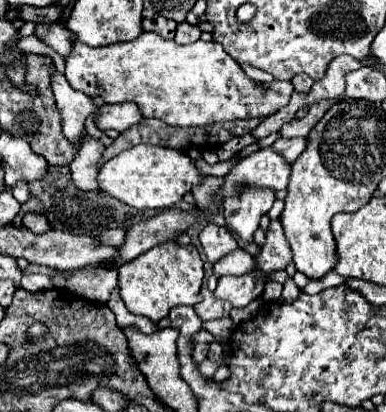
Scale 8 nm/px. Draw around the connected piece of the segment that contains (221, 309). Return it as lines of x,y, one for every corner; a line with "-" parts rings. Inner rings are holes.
207,287
201,289
201,295
203,295
203,301
199,305
195,305
199,317
203,321
209,321
209,319
221,319
221,317
229,317
229,311
231,311
231,303
223,301
223,299
217,299

